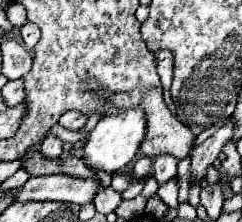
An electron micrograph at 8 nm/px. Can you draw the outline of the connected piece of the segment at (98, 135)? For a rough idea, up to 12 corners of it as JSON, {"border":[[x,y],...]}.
{"border":[[140,107],[106,115],[84,143],[86,165],[116,173],[146,135]]}

